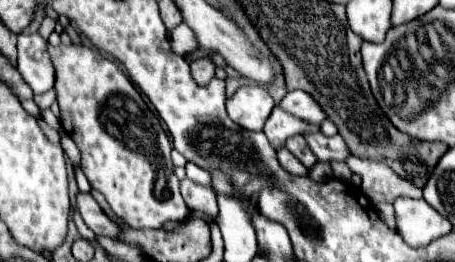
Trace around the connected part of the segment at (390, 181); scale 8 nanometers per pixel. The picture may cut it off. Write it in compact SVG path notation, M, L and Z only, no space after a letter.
M349 157L347 159L349 169L361 177L361 191L369 197L373 203L393 203L397 197L411 197L411 199L421 199L421 189L411 185L409 181L403 181L399 175L395 175L387 165L369 161L369 159L359 159L359 157Z

